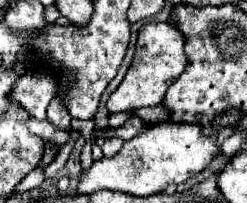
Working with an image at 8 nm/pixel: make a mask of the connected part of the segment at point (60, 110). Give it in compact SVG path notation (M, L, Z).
M53 97L53 101L49 103L47 107L47 119L59 127L69 127L69 121L71 121L71 115L67 113L67 105L65 105L65 99L59 97Z

